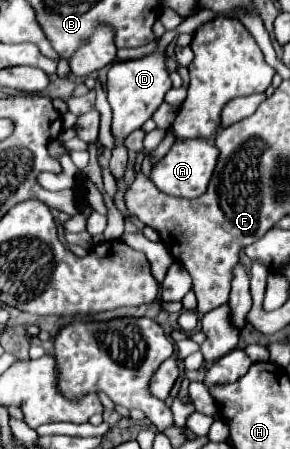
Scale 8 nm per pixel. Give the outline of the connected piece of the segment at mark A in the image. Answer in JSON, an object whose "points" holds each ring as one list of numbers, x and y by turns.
{"points":[[199,137,199,139,189,139,189,141,177,141,169,149,169,153,153,167,151,181,167,195,187,197,187,199,199,197,207,191,209,179,211,179,215,165,217,165,217,157,219,157,219,149,209,139]]}

